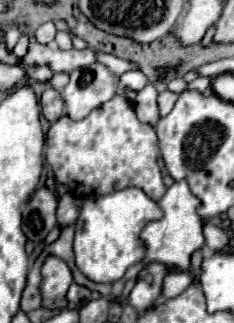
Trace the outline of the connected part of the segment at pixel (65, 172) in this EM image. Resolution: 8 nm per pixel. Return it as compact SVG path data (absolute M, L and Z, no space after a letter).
M122 96L110 98L84 120L76 122L62 116L46 134L46 162L56 180L66 184L78 198L112 194L116 190L136 186L158 202L166 192L162 172L156 164L158 156L160 150L154 128L150 124L142 124L134 114L134 106Z

